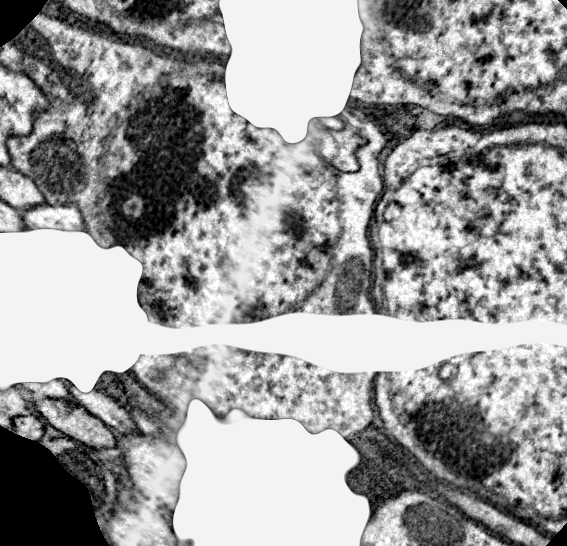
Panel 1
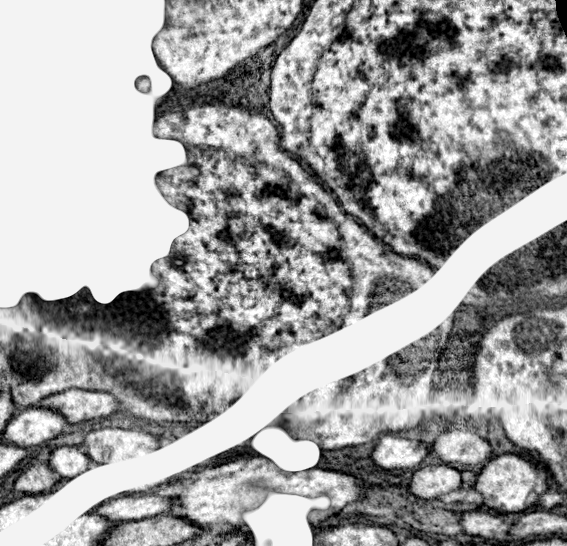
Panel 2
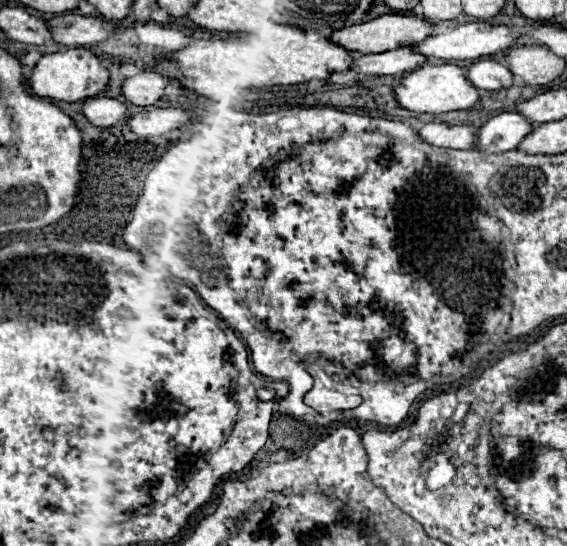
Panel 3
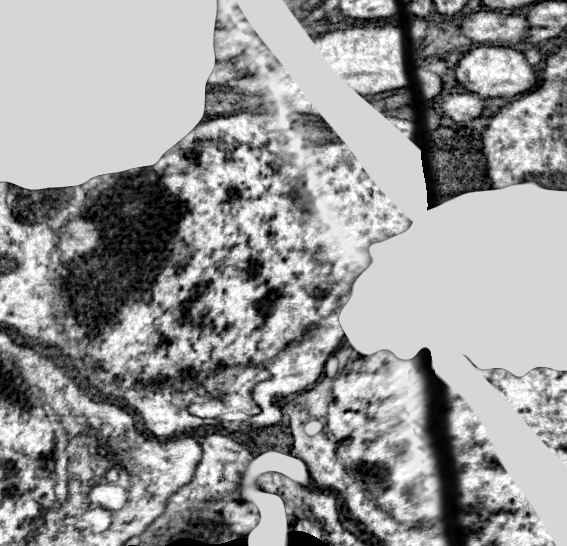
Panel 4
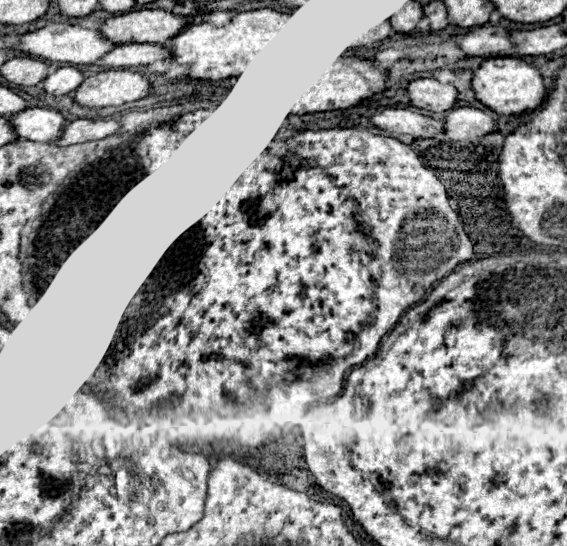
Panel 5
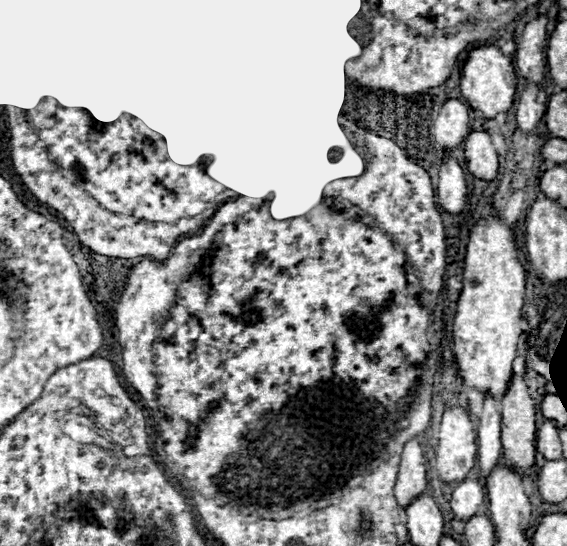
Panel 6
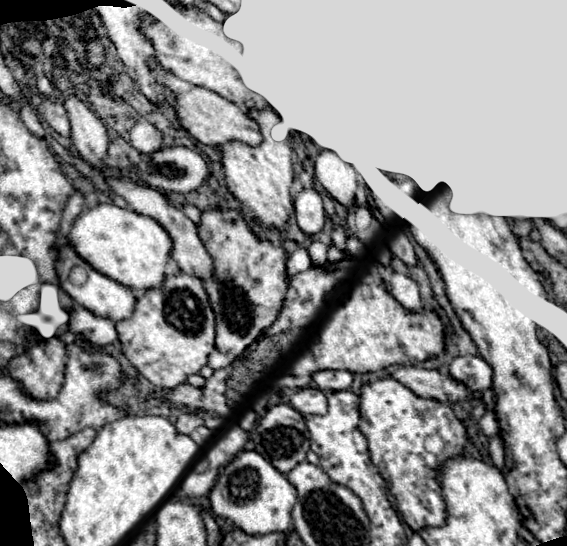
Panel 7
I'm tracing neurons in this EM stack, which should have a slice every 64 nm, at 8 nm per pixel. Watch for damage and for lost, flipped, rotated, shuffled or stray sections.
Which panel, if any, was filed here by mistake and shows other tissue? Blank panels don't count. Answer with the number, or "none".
7

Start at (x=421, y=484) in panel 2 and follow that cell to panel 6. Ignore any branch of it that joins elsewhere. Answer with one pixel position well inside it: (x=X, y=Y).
(x=482, y=159)

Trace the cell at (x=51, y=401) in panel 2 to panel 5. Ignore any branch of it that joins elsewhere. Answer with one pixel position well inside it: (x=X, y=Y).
(x=80, y=131)

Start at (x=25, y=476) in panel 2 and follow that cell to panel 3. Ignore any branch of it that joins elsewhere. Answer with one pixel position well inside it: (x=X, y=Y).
(x=538, y=67)

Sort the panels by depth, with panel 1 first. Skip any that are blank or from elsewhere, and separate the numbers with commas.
1, 4, 3, 5, 6, 2

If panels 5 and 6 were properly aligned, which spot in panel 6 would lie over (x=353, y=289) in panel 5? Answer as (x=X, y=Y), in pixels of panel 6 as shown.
(x=281, y=226)

